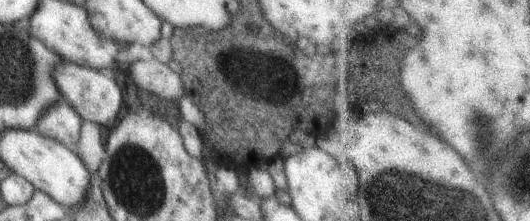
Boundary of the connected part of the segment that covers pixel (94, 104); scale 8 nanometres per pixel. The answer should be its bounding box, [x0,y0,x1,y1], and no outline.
[52,61,122,125]

